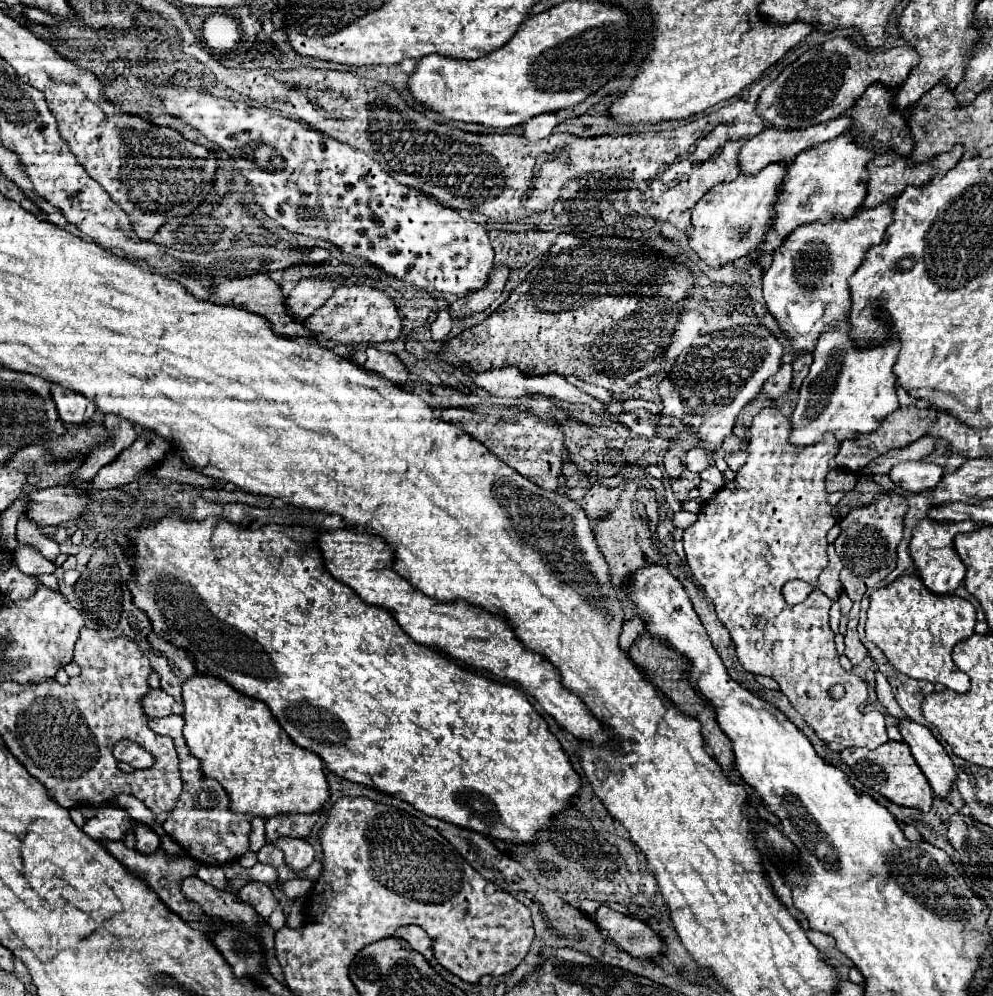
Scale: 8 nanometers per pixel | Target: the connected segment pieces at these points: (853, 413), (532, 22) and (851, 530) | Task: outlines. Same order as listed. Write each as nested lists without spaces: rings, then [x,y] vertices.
[[[843,323],[837,329],[825,329],[817,343],[811,371],[803,381],[797,407],[791,415],[789,441],[795,447],[815,445],[825,433],[833,433],[839,443],[855,439],[857,435],[873,433],[889,413],[899,409],[893,375],[899,341],[893,339],[885,347],[857,349],[849,331],[849,323]]]
[[[563,1],[555,7],[551,7],[549,11],[543,11],[539,15],[529,17],[529,21],[523,21],[523,25],[517,29],[515,37],[511,37],[511,41],[507,41],[507,45],[503,45],[503,49],[495,49],[495,53],[489,53],[487,57],[481,57],[479,61],[451,61],[449,57],[439,57],[439,55],[427,55],[423,59],[417,61],[415,71],[409,75],[407,79],[407,89],[413,95],[413,99],[423,105],[425,109],[437,111],[441,113],[447,121],[461,121],[461,123],[479,123],[485,127],[499,127],[499,129],[509,129],[515,127],[535,115],[541,113],[551,113],[551,111],[559,111],[559,109],[567,109],[573,107],[577,103],[581,103],[585,97],[589,97],[593,91],[597,91],[601,85],[605,85],[609,79],[615,79],[627,65],[629,57],[635,51],[635,31],[629,27],[629,15],[615,5],[605,5],[599,1]]]
[[[883,495],[869,507],[855,507],[841,519],[841,535],[835,541],[835,551],[843,561],[841,583],[851,601],[861,601],[863,595],[879,585],[897,563],[897,545],[903,539],[903,517],[907,513],[907,501],[901,495]]]

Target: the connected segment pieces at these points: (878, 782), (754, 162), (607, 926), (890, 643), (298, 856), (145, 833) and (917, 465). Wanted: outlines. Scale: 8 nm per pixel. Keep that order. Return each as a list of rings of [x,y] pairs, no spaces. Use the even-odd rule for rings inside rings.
[[[887,741],[879,749],[873,749],[873,751],[847,747],[847,749],[841,751],[841,759],[851,767],[851,771],[857,775],[857,779],[861,783],[865,779],[865,787],[869,787],[869,789],[877,791],[879,795],[887,797],[891,803],[903,805],[903,807],[913,807],[913,809],[919,809],[919,811],[929,811],[931,809],[931,805],[933,805],[931,785],[925,779],[919,765],[915,763],[907,743]]]
[[[837,117],[835,121],[829,121],[829,123],[823,123],[823,125],[815,125],[811,129],[799,129],[799,131],[779,131],[779,129],[771,129],[771,127],[765,127],[759,135],[751,137],[741,149],[739,149],[739,155],[737,155],[737,163],[739,163],[739,171],[743,175],[757,175],[763,167],[771,165],[771,163],[787,163],[791,159],[795,159],[801,151],[807,151],[819,143],[825,143],[825,141],[831,141],[835,137],[839,137],[841,133],[847,131],[847,125],[851,125],[851,121],[847,121],[847,117]]]
[[[599,907],[593,921],[599,929],[607,931],[609,939],[613,939],[621,949],[625,949],[633,957],[657,957],[661,953],[661,939],[639,919],[631,919],[627,915],[615,913],[609,907]]]
[[[901,575],[891,585],[873,591],[869,599],[871,599],[871,605],[869,605],[867,623],[865,623],[867,639],[885,653],[885,657],[897,671],[913,679],[941,683],[947,689],[953,689],[957,693],[969,691],[969,685],[971,685],[969,677],[963,671],[959,671],[951,659],[953,647],[975,633],[975,607],[967,599],[957,595],[935,595],[923,585],[923,581],[917,575]]]
[[[277,841],[277,847],[285,853],[285,865],[297,875],[313,863],[313,847],[307,841]]]
[[[137,825],[135,827],[135,837],[137,837],[137,845],[135,849],[143,855],[153,855],[159,847],[161,847],[161,839],[157,837],[157,833],[153,829],[149,829],[147,825]]]
[[[907,461],[903,465],[897,465],[889,473],[891,481],[911,493],[923,493],[935,489],[939,479],[943,477],[943,469],[933,463],[921,463],[921,461]]]

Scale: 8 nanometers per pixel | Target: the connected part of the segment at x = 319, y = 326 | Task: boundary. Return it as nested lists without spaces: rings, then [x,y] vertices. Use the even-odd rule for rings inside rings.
[[[365,285],[339,287],[311,317],[305,319],[305,329],[313,333],[319,345],[361,345],[371,347],[383,341],[393,341],[401,333],[401,317],[387,293]]]

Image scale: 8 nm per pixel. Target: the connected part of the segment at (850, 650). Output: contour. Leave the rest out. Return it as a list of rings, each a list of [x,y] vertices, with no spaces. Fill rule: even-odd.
[[[855,603],[849,613],[849,623],[847,623],[847,633],[845,633],[845,645],[847,645],[845,655],[849,657],[851,665],[859,665],[867,657],[867,649],[857,637],[857,623],[859,623],[859,603]]]

